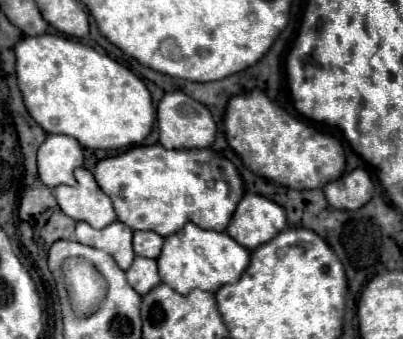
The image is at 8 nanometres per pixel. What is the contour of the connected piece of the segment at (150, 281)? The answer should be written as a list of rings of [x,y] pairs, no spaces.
[[[136,257],[132,267],[126,271],[126,279],[132,285],[132,289],[140,295],[146,295],[152,287],[156,287],[160,283],[160,275],[158,275],[158,267],[154,259],[144,259],[144,257]]]

